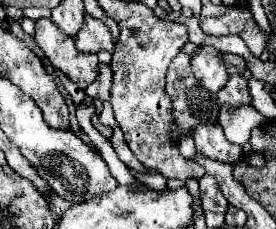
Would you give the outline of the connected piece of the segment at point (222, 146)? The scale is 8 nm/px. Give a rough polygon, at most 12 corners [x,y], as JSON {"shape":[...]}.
{"shape":[[217,123],[197,125],[197,151],[209,159],[235,165],[243,157]]}

